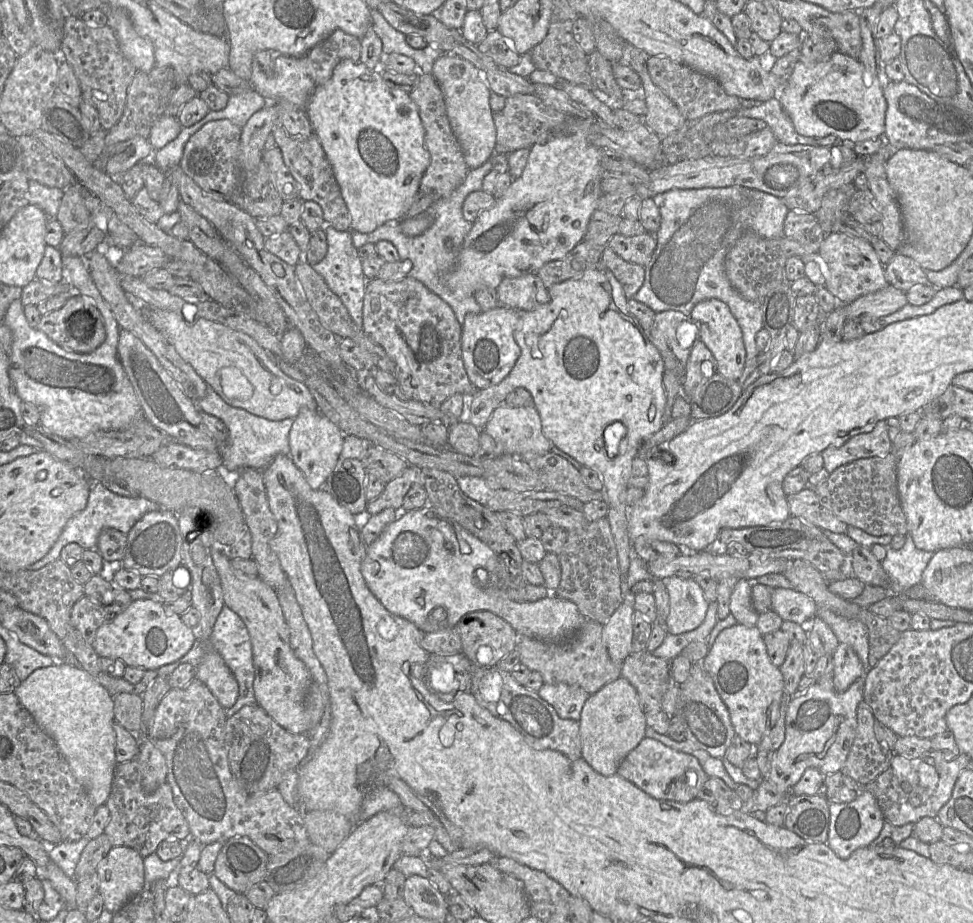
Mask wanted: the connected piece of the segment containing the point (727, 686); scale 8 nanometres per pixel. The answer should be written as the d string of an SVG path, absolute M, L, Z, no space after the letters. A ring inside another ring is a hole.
M737 623L727 627L719 633L701 662L728 709L736 734L754 746L777 723L784 692L782 673L770 661L763 637L756 626Z

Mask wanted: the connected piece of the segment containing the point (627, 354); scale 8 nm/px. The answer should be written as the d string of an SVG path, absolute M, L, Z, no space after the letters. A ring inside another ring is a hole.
M602 258L601 261L588 268L582 277L578 279L568 279L563 282L551 285L548 288L548 293L549 301L547 303L537 306L530 311L519 311L519 321L515 329L515 339L521 348L520 357L517 359L508 375L500 383L485 389L476 389L470 398L468 398L468 421L478 429L482 430L491 417L493 411L504 403L506 396L514 388L524 387L530 392L533 397L535 408L540 416L542 432L544 436L549 439L554 446L576 459L581 465L596 469L601 475L605 501L609 507L609 511L606 517L609 521L611 533L617 549L618 564L622 582L622 580L625 580L625 577L628 573L632 557L637 556L634 553L634 549L632 548L632 541L630 540L627 532L629 509L625 503L625 494L626 490L628 489L628 481L632 472L632 462L637 456L639 447L646 438L658 432L665 424L664 410L666 405L666 395L663 387L663 373L665 371L664 363L659 351L651 342L649 334L644 331L638 320L629 312L627 308L628 299L624 294L623 288L613 273L603 264ZM616 422L622 423L622 425L624 425L626 428L626 432L618 444L617 452L613 454L612 450L616 449L613 448L611 436L609 436L609 440L605 441L605 429Z

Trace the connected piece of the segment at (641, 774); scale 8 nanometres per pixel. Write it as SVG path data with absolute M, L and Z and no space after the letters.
M644 737L625 757L618 767L617 775L632 782L655 799L680 803L696 799L709 778L696 757L674 750L648 737Z

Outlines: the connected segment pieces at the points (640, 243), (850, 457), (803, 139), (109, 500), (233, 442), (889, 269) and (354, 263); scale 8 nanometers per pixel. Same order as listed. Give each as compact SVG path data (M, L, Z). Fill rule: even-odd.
M643 233L635 236L614 235L608 246L624 260L646 266L652 258L657 242L655 236Z
M881 420L870 432L855 435L840 447L827 447L821 455L824 468L831 473L836 468L857 459L887 456L891 452L891 447L887 422Z
M777 98L769 99L752 108L739 108L736 116L755 118L764 121L778 142L795 145L818 146L813 137L797 133L793 123Z
M94 483L90 490L87 505L84 510L75 514L66 523L61 535L49 550L49 552L40 560L28 567L29 570L38 570L45 565L58 560L61 550L69 543L76 543L84 550L96 549L97 540L100 532L105 528L114 528L127 535L133 525L146 513L160 509L159 505L142 496L127 497L118 495L101 483Z
M208 385L204 398L196 402L199 411L219 418L228 429L228 437L222 443L221 455L224 468L229 471L239 471L244 468L265 469L277 455L290 455L289 434L294 419L271 421L251 414L244 409L228 405Z
M895 252L884 268L888 283L903 292L918 284L930 284L926 271L911 258L899 252Z
M327 223L324 224L324 230L327 236L327 254L313 265L313 268L324 279L329 289L340 298L355 325L363 329L363 306L368 279L363 273L362 259L352 243L350 231L338 231Z

